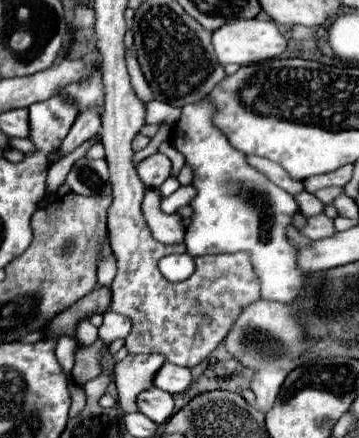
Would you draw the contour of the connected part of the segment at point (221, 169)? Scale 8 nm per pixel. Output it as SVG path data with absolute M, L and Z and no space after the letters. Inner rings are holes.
M199 100L195 104L189 104L181 110L181 118L175 124L175 130L171 134L171 144L185 156L187 164L193 166L193 186L197 188L197 196L191 200L193 218L185 232L185 246L187 251L185 257L182 254L172 254L163 257L158 262L158 267L163 276L169 281L182 281L187 279L195 270L194 258L203 254L219 254L219 252L249 252L251 262L255 268L255 274L261 280L261 298L275 300L275 302L291 302L301 286L305 284L305 274L297 270L295 264L295 248L289 244L285 236L285 226L291 224L291 216L297 210L297 202L291 194L269 182L263 174L253 170L245 162L245 154L235 150L227 138L211 124L213 106L207 100ZM245 192L257 192L255 198L243 196Z

